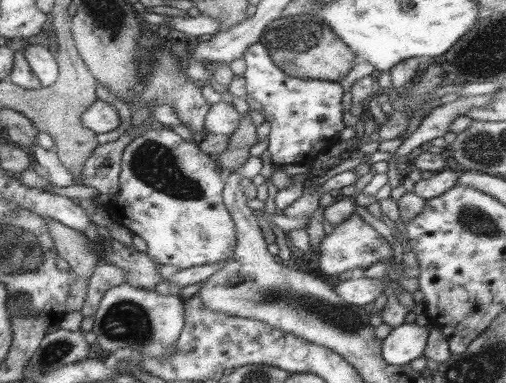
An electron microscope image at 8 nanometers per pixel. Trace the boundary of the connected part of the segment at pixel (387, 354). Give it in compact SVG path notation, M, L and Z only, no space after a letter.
M404 322L392 330L380 342L381 358L389 365L401 366L422 356L429 326Z

